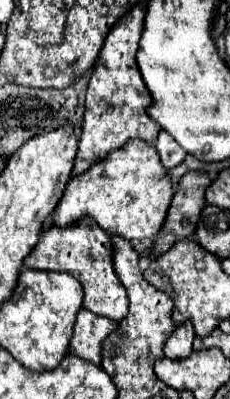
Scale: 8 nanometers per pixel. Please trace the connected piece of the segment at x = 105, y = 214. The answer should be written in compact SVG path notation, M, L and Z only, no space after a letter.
M129 140L123 148L111 152L107 160L69 180L63 200L51 216L51 224L67 226L89 216L109 234L119 234L127 240L153 240L167 216L173 192L173 182L167 178L155 146L143 144L143 140Z

